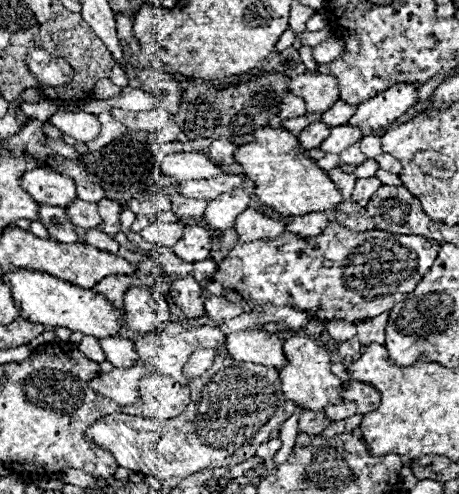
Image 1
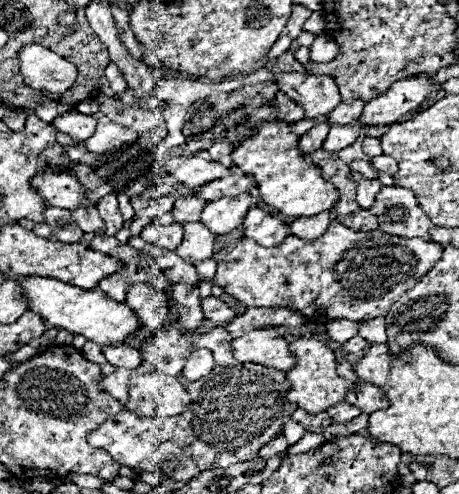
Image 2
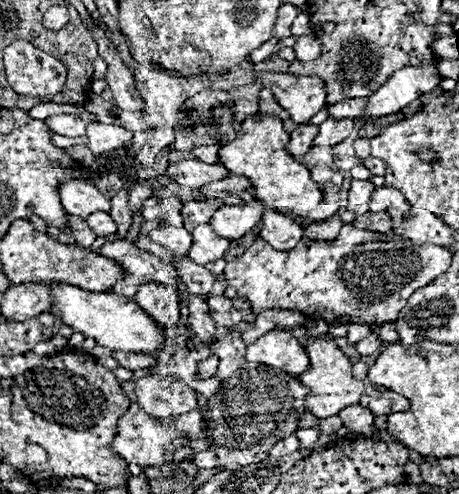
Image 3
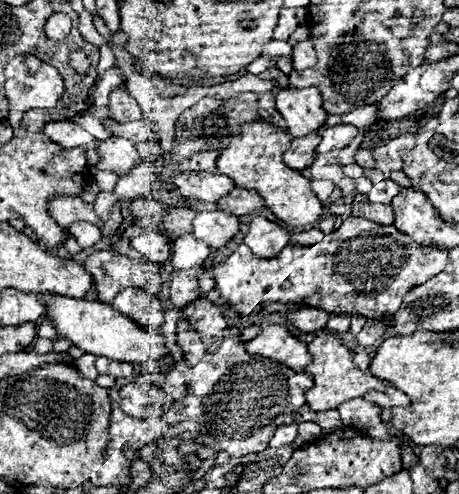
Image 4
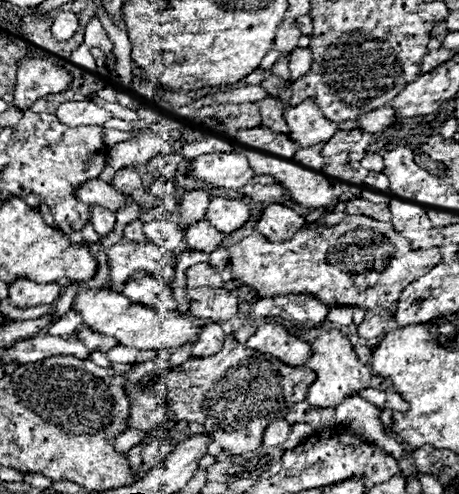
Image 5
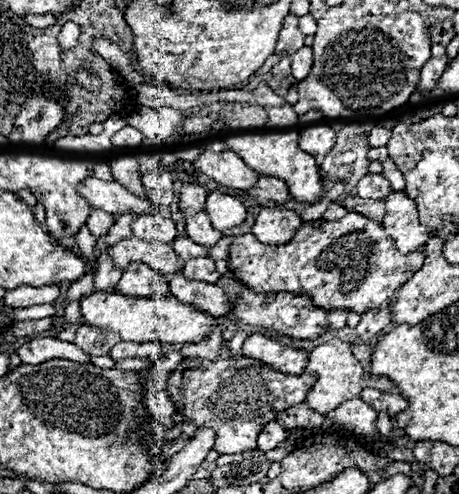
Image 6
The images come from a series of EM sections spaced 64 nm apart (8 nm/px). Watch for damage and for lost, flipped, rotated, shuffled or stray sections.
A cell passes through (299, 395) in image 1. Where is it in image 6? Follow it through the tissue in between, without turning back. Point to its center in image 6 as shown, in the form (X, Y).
(340, 377)

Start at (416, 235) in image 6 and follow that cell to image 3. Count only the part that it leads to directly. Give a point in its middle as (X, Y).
(412, 218)

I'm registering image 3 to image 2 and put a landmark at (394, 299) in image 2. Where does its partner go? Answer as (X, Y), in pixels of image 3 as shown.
(404, 300)

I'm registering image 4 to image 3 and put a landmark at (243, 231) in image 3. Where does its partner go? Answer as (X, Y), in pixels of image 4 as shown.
(224, 237)

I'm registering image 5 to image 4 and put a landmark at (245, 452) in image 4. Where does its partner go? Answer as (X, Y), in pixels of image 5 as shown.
(239, 451)

